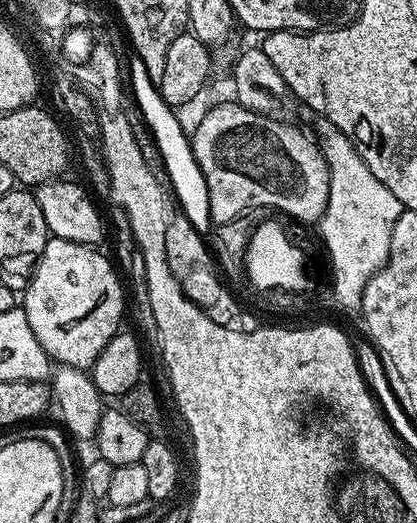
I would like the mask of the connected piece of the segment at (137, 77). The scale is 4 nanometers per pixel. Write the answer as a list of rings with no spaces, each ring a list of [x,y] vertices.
[[[132,55],[129,60],[133,98],[141,110],[142,115],[140,117],[143,124],[150,131],[156,146],[159,148],[159,152],[161,152],[166,179],[189,222],[200,234],[205,234],[213,224],[211,213],[209,212],[208,185],[205,184],[204,173],[201,172],[195,153],[192,152],[190,137],[185,135],[181,129],[174,107],[171,107],[160,96],[158,85],[147,73],[144,61],[135,55]]]

